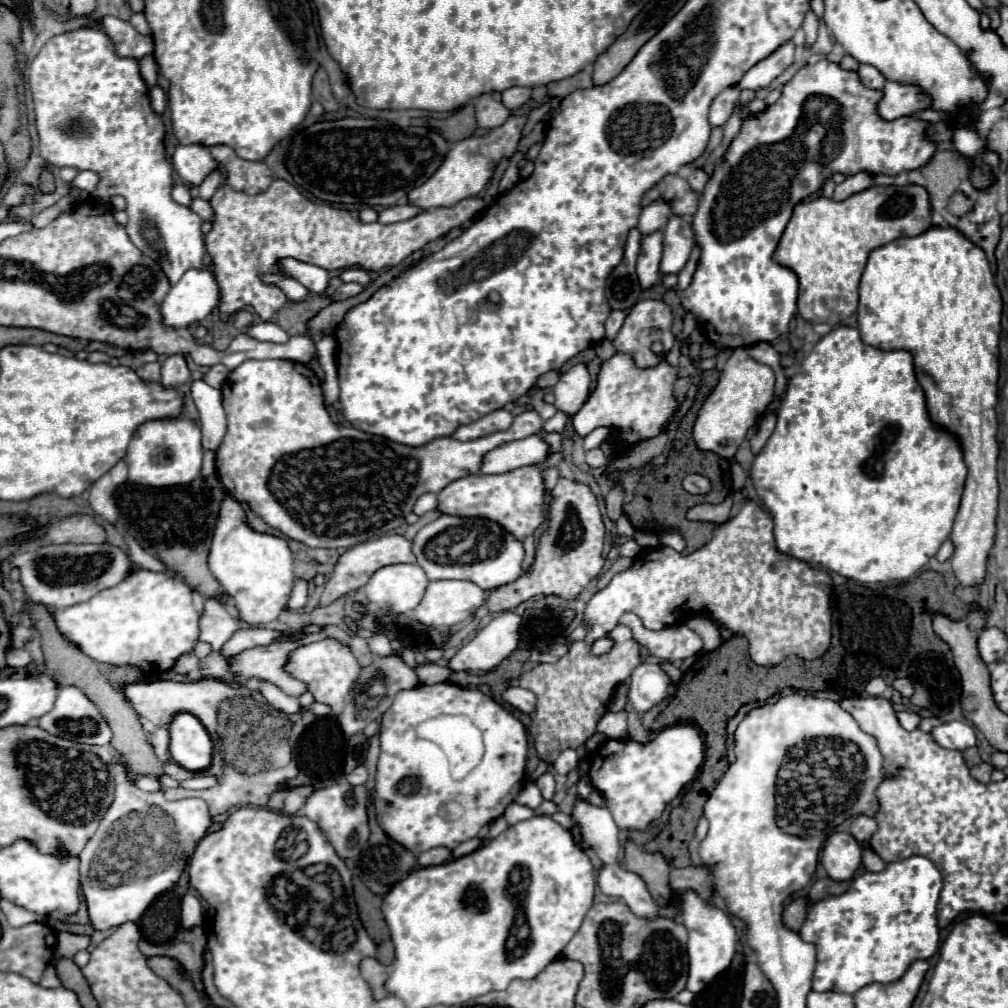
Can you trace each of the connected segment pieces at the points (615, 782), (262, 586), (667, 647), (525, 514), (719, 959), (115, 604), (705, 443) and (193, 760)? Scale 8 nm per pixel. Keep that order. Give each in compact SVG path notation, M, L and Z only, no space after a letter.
M695 724L667 726L655 734L649 742L641 744L631 738L607 740L593 758L589 778L593 786L605 796L605 808L613 814L615 824L621 830L645 832L651 822L659 820L665 806L673 802L685 786L689 786L705 762L705 744Z
M227 496L221 504L217 528L213 534L213 544L209 552L209 570L221 584L221 588L235 600L241 620L249 624L273 622L291 596L295 574L293 574L293 554L285 538L255 532L249 522L241 502Z
M627 614L627 620L623 620L623 624L633 632L633 638L639 646L645 646L653 656L667 662L685 660L703 650L703 640L685 624L653 632L647 630L635 614Z
M537 466L517 468L515 472L505 472L497 476L471 474L451 482L437 496L439 496L439 506L437 506L439 512L453 514L453 516L495 520L503 524L507 532L511 532L513 536L519 536L519 540L525 540L529 534L533 534L543 520L545 488L543 488L541 472Z
M687 890L679 896L679 910L681 910L681 924L687 928L689 942L687 942L687 954L689 954L689 980L686 988L689 992L697 994L701 992L717 974L721 974L733 960L735 954L735 944L737 944L737 934L735 928L729 920L729 916L705 902L695 890Z
M133 570L121 584L97 592L91 600L63 610L55 610L55 622L59 624L63 636L79 644L81 650L93 660L113 666L137 666L145 672L171 670L177 658L187 652L193 652L199 640L199 614L193 608L191 588L183 584L183 580L167 572L153 570Z
M737 348L721 370L721 378L713 392L703 402L695 426L693 440L701 450L717 452L723 458L735 456L739 444L745 440L747 430L755 424L757 414L765 412L775 394L775 376L773 370L765 364L755 362L745 348Z
M177 714L169 724L169 756L191 772L209 768L213 742L205 726L193 714Z

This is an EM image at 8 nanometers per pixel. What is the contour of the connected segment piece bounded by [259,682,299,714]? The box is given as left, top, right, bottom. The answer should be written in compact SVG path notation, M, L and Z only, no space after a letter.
M259 682L259 690L261 690L261 694L265 696L265 700L267 700L273 708L277 708L277 710L281 710L281 712L285 712L285 714L295 714L295 712L299 710L299 700L293 698L293 696L283 694L275 684Z

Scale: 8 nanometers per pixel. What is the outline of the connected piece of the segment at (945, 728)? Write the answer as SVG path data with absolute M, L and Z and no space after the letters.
M963 722L939 724L931 730L931 736L939 746L951 748L951 750L965 750L969 746L975 746L975 742L977 742L971 726L963 724Z

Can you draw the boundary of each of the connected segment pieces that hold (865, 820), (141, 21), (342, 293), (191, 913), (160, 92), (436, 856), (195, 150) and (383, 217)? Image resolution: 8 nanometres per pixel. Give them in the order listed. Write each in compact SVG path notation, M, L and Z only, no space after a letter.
M865 814L855 816L851 822L851 834L859 840L859 844L869 844L871 836L875 834L875 828L877 828L875 818L865 816Z
M139 12L139 14L133 14L129 22L131 22L131 26L133 26L139 34L149 34L149 32L151 32L149 22L147 22L147 18L145 18L141 12Z
M341 284L335 292L333 292L333 300L347 300L351 296L357 296L363 288L359 284Z
M191 892L183 896L183 902L181 902L181 920L183 920L185 928L193 928L193 926L199 926L203 922L201 902Z
M153 86L153 88L149 90L149 96L151 96L151 106L153 106L153 110L155 110L157 114L163 114L163 110L165 110L165 106L167 106L167 94L165 94L165 90L163 90L161 86Z
M439 846L439 848L431 848L427 852L419 854L419 866L435 866L435 864L443 864L451 858L451 848Z
M191 144L191 146L177 146L173 154L173 168L185 184L199 186L211 172L219 168L219 164L213 160L207 146Z
M405 204L405 206L391 206L391 208L383 208L379 212L379 222L383 224L393 224L393 222L401 222L401 220L409 220L417 214L421 214L423 208L413 206L413 204Z

